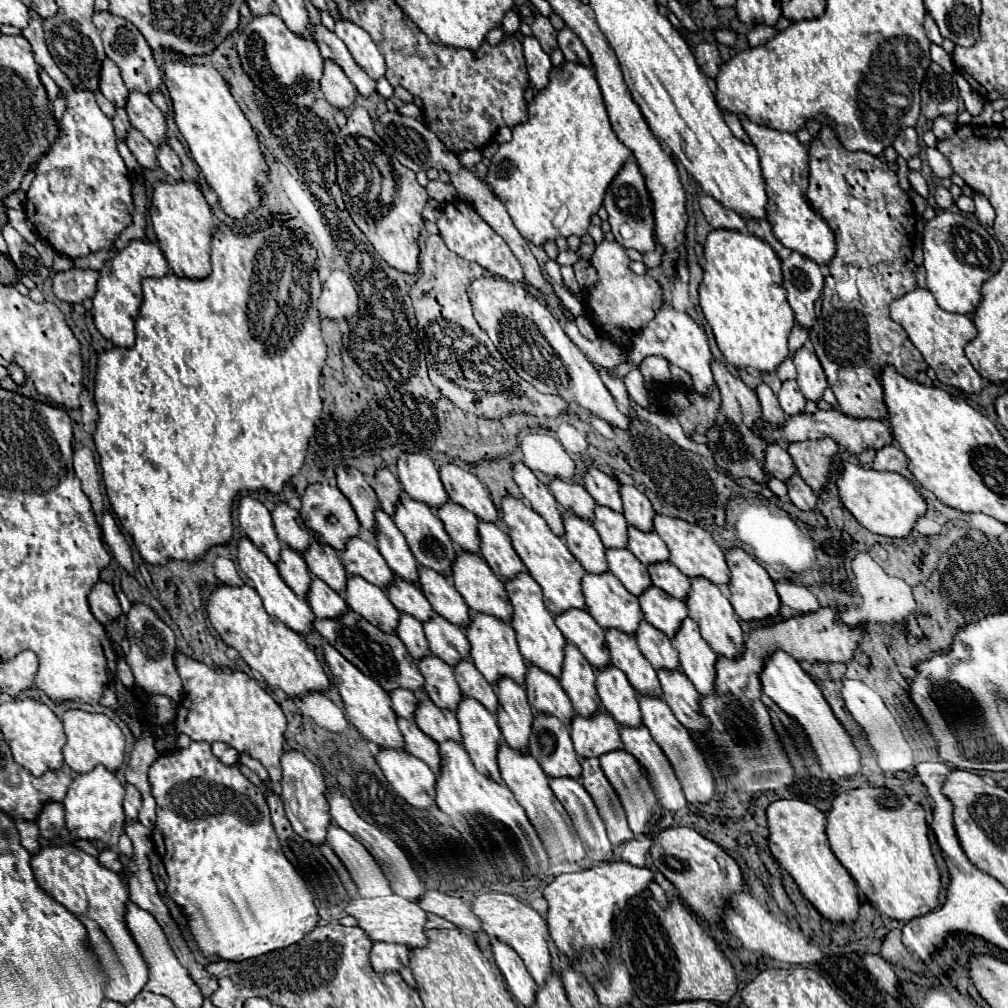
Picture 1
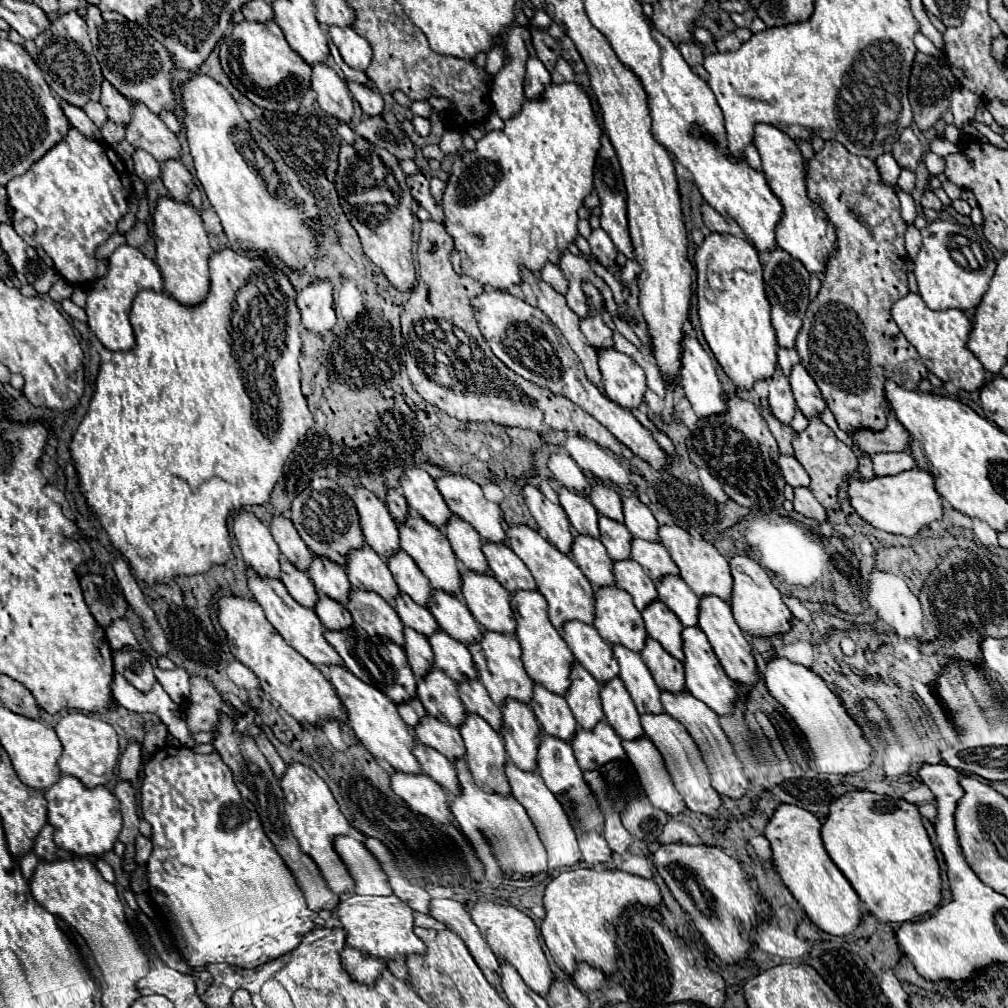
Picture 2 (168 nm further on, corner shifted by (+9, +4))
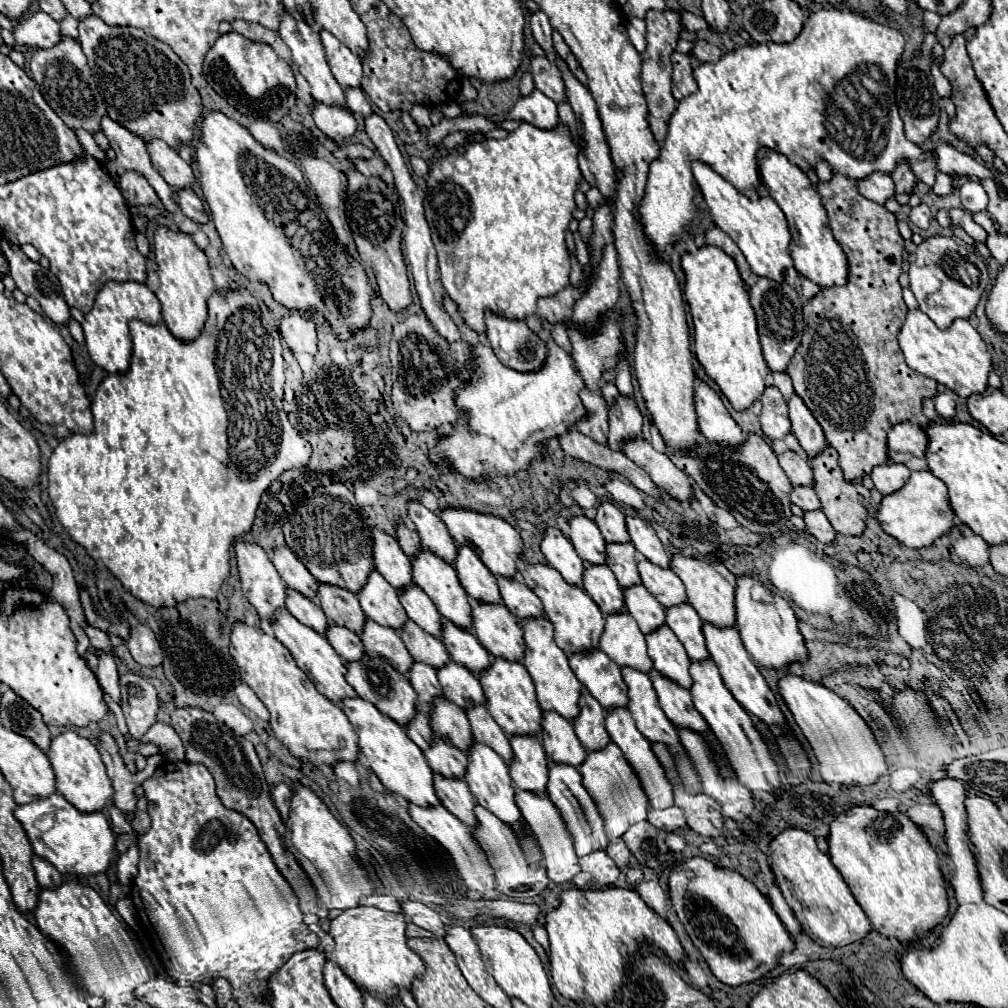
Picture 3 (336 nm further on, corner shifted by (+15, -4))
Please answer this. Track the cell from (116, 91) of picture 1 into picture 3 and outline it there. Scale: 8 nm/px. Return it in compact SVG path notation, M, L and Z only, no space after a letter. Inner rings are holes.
M108 116L102 118L102 132L110 140L112 150L116 152L116 159L108 161L105 165L111 177L117 181L121 173L126 172L126 170L140 172L148 180L148 184L152 184L154 192L158 194L160 202L164 204L164 210L168 210L172 214L178 212L176 196L172 196L174 188L168 186L168 182L154 168L154 164L148 156L146 144L138 136L128 132L124 126L110 120Z

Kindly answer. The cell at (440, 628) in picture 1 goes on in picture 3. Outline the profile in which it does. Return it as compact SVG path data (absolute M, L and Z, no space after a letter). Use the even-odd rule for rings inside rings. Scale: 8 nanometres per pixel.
M448 662L438 670L438 680L444 688L444 698L460 706L462 710L472 708L472 704L484 704L484 692L478 678L456 662Z

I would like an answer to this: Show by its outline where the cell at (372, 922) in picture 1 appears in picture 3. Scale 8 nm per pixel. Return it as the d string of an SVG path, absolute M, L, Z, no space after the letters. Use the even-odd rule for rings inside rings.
M358 906L344 910L330 922L330 936L334 938L334 958L344 974L362 990L372 992L380 1002L392 1004L402 988L410 990L412 980L424 976L422 958L406 946L406 920L402 914L384 912L378 908Z

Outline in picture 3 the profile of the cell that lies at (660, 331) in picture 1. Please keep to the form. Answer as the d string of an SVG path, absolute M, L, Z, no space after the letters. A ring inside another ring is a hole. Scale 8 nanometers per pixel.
M698 382L694 404L696 404L700 432L706 436L706 440L730 448L738 448L746 440L746 434L732 420L720 396L708 384Z

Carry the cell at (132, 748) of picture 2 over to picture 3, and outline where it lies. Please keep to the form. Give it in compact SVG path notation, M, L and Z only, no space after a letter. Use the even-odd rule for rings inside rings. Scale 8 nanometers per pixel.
M136 674L120 676L122 688L122 710L132 738L142 738L146 730L156 722L160 700L156 688Z

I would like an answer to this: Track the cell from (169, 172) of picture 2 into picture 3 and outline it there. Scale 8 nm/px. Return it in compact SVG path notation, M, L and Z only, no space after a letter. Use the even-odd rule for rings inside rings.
M192 188L178 190L176 196L178 196L178 206L180 206L180 210L182 210L190 220L194 220L194 222L198 222L198 224L206 224L206 222L208 222L208 214L206 214L206 210L204 210L204 206L202 206L202 200L194 194Z

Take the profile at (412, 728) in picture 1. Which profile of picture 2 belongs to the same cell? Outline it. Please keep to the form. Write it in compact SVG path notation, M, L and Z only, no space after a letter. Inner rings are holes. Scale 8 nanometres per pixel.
M422 742L414 744L412 754L420 762L420 768L422 768L424 774L428 774L440 786L444 786L450 794L458 794L460 792L458 778L456 778L456 768L446 756L442 756L440 752L436 752L430 746L424 746Z

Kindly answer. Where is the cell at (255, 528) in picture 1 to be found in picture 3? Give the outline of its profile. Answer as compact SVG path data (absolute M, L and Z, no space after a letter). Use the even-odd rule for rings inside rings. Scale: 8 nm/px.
M238 542L236 560L244 596L256 608L262 622L272 622L276 610L284 606L286 586L270 562L268 552L256 544Z

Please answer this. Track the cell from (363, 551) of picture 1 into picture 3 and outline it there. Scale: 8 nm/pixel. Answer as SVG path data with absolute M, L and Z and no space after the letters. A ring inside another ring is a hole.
M374 570L366 586L358 592L360 606L368 618L380 626L400 630L408 622L408 614L398 600L398 592Z

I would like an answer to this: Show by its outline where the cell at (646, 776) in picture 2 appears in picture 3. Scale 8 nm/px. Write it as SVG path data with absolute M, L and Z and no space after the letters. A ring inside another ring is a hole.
M670 806L666 810L650 808L648 822L652 826L656 826L658 830L664 830L664 832L678 832L678 830L682 830L686 826L684 812L678 806Z

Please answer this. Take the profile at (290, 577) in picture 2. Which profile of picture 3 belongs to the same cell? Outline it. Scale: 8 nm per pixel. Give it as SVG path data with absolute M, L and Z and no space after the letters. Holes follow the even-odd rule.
M292 588L286 590L286 608L298 622L316 630L318 634L324 634L328 630L328 618L324 616L322 608Z

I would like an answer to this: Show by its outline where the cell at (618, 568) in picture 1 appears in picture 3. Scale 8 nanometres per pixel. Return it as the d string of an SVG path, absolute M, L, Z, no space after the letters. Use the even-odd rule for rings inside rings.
M644 586L624 588L624 598L626 598L626 608L628 608L630 616L638 622L638 626L644 634L652 634L660 626L664 626L664 622L666 622L664 608Z

